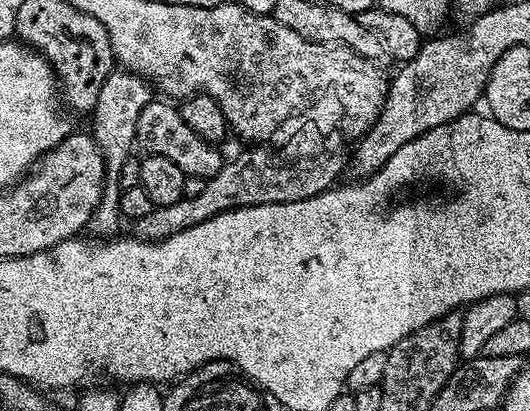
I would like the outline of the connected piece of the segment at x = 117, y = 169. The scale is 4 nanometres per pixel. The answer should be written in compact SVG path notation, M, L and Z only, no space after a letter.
M117 68L102 83L102 91L98 91L98 103L94 103L90 120L90 134L96 141L101 155L104 157L104 189L101 191L100 202L97 203L92 217L87 223L89 230L96 232L100 239L111 239L121 232L122 218L120 215L120 176L122 163L133 152L138 131L138 115L142 115L142 107L154 100L154 89L149 82L127 69Z

